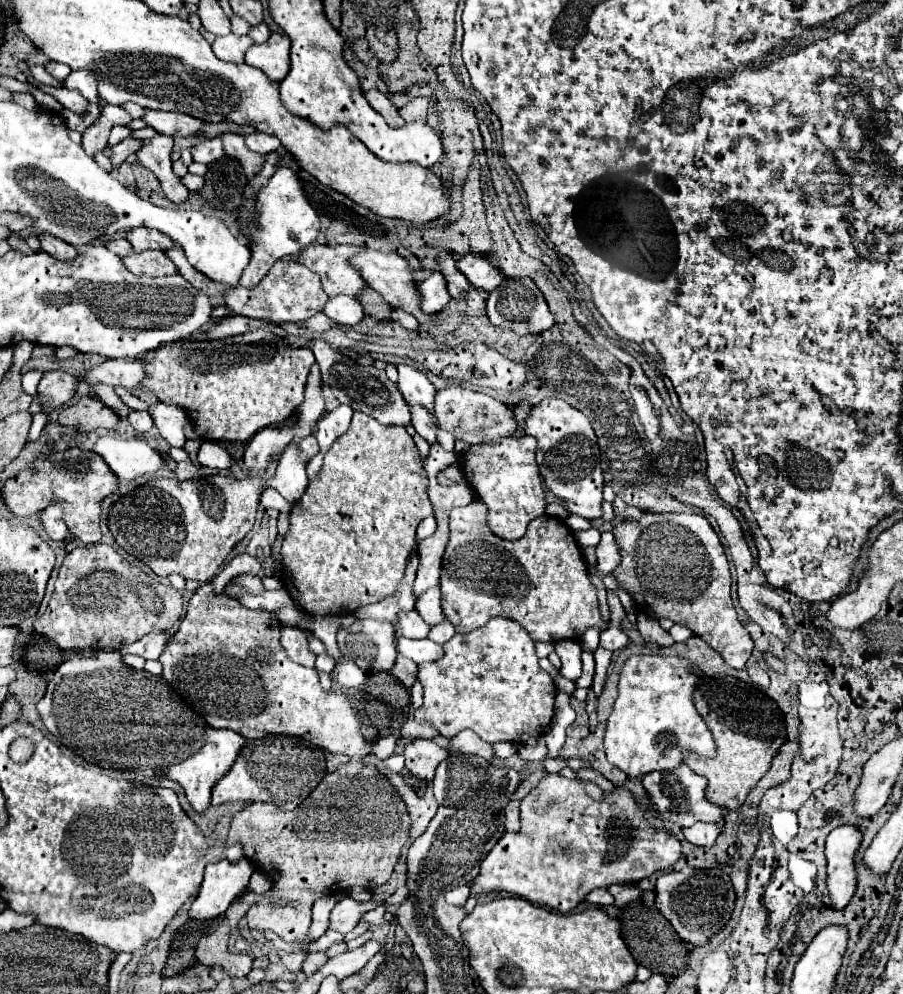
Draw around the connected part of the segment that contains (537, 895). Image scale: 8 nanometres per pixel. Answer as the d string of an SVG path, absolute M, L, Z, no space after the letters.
M546 773L520 805L520 831L504 833L502 839L492 847L480 865L472 893L480 895L490 891L508 891L532 903L568 913L592 889L610 887L612 883L636 883L644 877L650 877L652 873L674 865L682 857L682 843L666 829L650 825L648 813L648 809L636 803L626 785L604 791L602 801L596 801L586 793L584 781L566 779L558 773Z

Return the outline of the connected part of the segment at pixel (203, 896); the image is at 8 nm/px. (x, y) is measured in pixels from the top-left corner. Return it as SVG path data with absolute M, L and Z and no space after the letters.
M226 859L206 865L200 893L196 895L188 915L202 921L220 917L234 897L238 897L248 887L252 873L254 865L250 869L250 859L242 859L236 865L228 863Z

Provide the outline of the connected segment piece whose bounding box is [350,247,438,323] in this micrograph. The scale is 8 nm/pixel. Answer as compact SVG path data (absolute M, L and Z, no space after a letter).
M360 247L360 251L354 257L350 257L350 263L358 269L362 279L374 291L378 291L392 307L400 307L400 309L412 313L418 319L418 323L430 323L438 317L438 315L422 315L418 311L418 295L414 295L412 269L408 267L406 259L402 259L398 253L386 253L386 251L378 251L378 249L370 249L370 247Z

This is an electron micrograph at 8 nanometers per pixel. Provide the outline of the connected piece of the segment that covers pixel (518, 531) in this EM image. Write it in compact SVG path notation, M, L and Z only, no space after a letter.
M502 437L496 441L486 441L472 445L462 453L462 471L470 481L478 499L488 507L486 523L496 537L518 541L526 533L526 525L544 515L546 501L542 491L542 479L534 461L536 439L532 437Z

